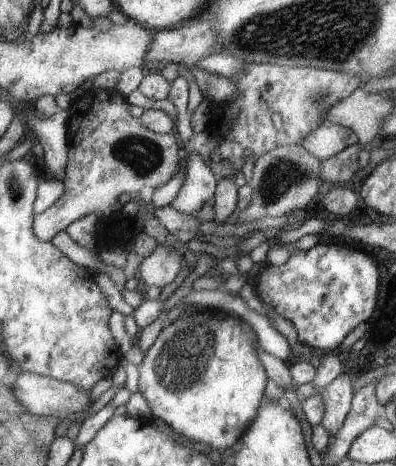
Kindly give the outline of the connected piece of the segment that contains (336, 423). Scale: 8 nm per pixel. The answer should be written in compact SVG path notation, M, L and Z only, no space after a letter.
M350 371L343 372L321 392L325 413L320 426L323 426L330 435L330 440L339 431L339 428L343 427L343 422L349 415L353 402L353 388L347 374L350 374Z

